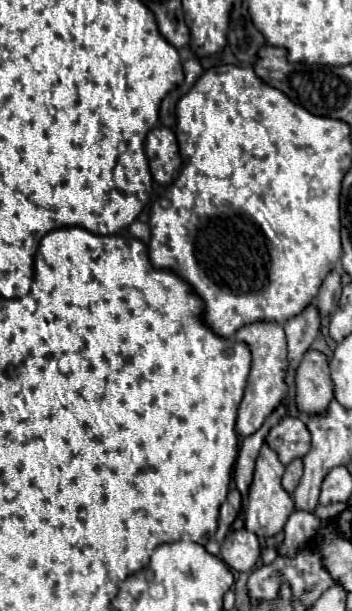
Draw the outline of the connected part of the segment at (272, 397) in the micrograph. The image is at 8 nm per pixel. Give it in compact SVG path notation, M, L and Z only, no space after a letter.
M253 322L237 330L235 338L245 342L253 356L251 372L249 372L247 386L245 386L245 396L239 406L239 414L237 414L237 432L241 436L249 436L255 430L259 430L265 416L271 414L281 404L281 400L287 396L287 384L283 382L285 370L287 370L287 342L285 342L283 326L277 322Z

